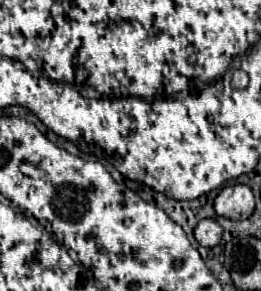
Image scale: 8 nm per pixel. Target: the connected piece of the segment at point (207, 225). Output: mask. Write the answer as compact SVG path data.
M204 218L204 220L200 220L198 226L194 228L194 238L198 240L200 246L212 248L212 246L216 246L216 244L220 242L220 238L222 238L222 226L220 226L216 220L212 220L212 218Z

